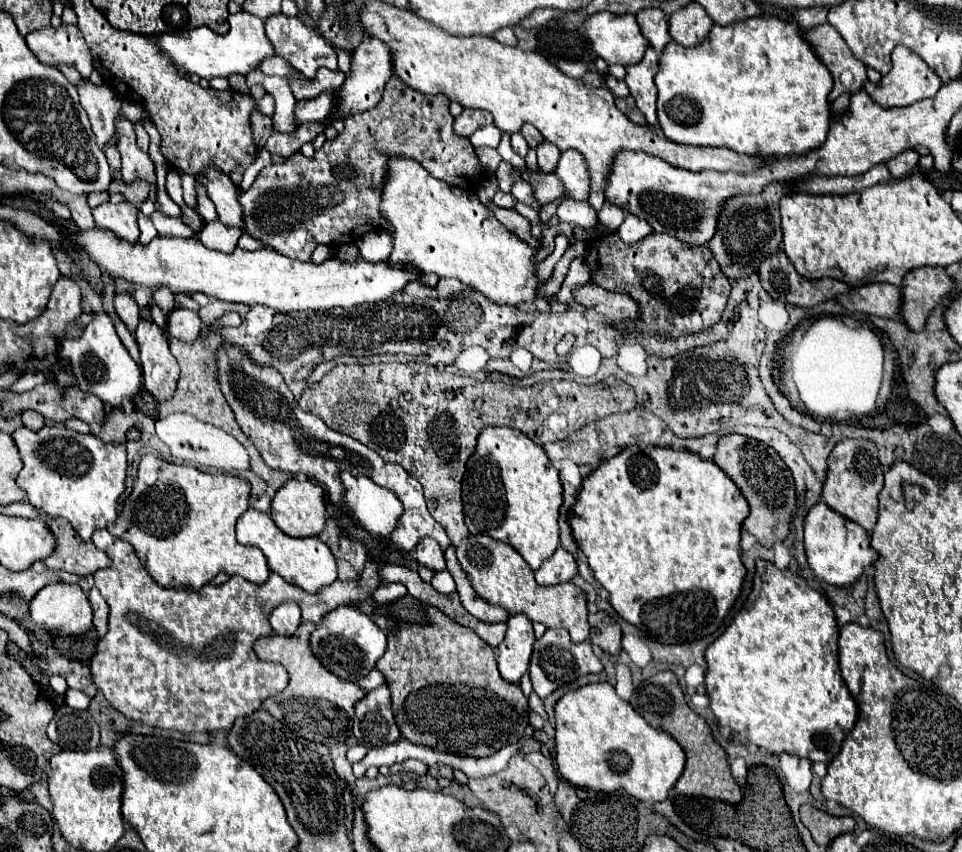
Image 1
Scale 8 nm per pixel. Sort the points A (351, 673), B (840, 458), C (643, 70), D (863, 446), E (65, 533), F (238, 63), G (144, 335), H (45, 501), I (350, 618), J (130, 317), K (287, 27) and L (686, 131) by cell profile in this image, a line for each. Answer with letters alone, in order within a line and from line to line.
A I
B D
C
E
F
G
H
J
K
L

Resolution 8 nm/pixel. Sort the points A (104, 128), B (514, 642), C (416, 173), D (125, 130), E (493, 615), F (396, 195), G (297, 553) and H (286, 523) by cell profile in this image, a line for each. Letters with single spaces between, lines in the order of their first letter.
A
B
C F
D
E
G
H

